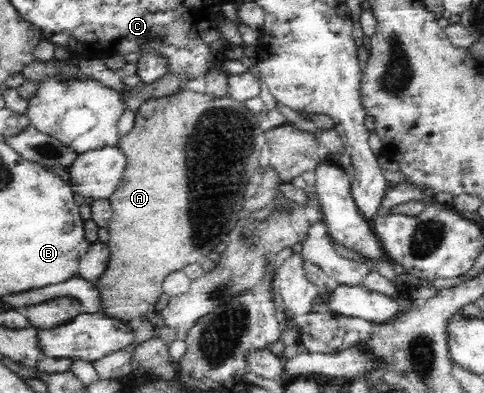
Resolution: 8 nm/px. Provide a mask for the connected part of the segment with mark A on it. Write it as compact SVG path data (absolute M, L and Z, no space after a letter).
M188 89L172 97L148 99L137 108L133 129L117 142L117 147L121 148L123 154L127 156L127 165L122 180L117 184L116 190L109 196L113 208L113 215L107 227L109 231L107 244L110 248L110 261L102 276L94 280L101 301L100 311L106 317L128 324L134 318L154 320L154 324L158 324L158 308L156 306L161 294L164 292L164 279L172 272L180 272L186 266L208 258L209 254L215 251L217 244L223 242L221 236L227 235L234 228L235 223L239 220L236 214L243 208L242 202L245 199L248 178L257 170L258 160L263 152L263 146L266 144L266 136L259 127L259 121L260 118L257 114L250 111L245 103L234 100L230 96L214 98L208 94Z

